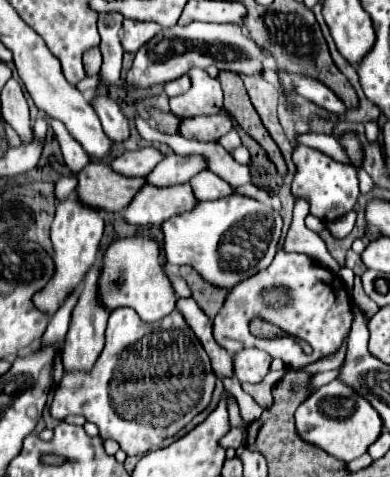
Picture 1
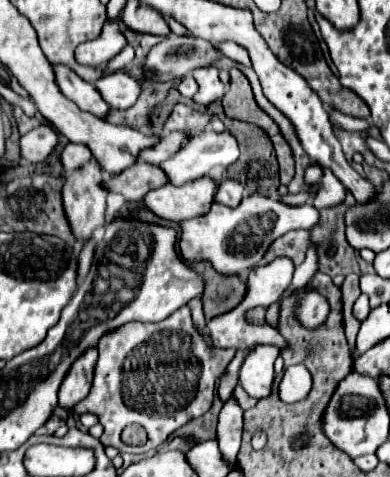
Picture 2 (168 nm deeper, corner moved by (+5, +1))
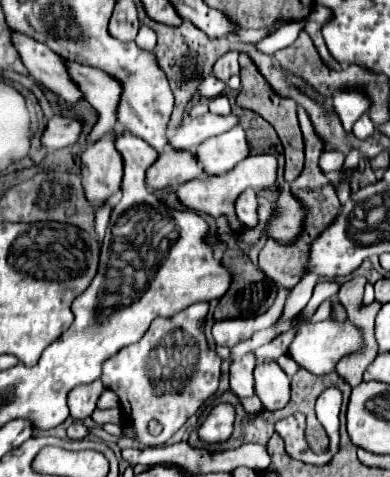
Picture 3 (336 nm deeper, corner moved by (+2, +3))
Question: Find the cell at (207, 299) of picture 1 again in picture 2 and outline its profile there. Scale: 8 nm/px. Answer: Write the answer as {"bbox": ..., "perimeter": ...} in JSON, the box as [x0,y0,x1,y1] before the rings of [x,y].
{"bbox":[192,262,244,318],"perimeter":[[[194,262],[192,270],[196,270],[204,278],[204,292],[202,292],[202,306],[204,316],[214,318],[232,310],[232,306],[240,304],[244,296],[244,280],[240,276],[222,276],[208,266],[208,262]]]}

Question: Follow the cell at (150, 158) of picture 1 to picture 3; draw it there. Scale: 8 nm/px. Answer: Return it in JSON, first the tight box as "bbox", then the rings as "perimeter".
{"bbox":[169,112,239,152],"perimeter":[[[207,112],[205,116],[185,120],[181,124],[181,128],[169,138],[169,142],[173,148],[185,148],[189,152],[195,152],[203,140],[217,136],[217,134],[223,134],[237,124],[239,124],[239,118],[235,114],[217,116],[217,114]]]}

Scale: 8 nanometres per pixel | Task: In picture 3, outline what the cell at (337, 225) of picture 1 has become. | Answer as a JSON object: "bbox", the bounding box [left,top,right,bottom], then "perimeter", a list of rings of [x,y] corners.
{"bbox":[255,362,291,410],"perimeter":[[[263,362],[255,368],[255,392],[265,410],[281,410],[291,398],[291,378],[281,370],[277,362]]]}

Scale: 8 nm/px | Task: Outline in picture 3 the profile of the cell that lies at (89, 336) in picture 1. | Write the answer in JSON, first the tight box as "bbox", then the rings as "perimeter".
{"bbox":[69,380,105,420],"perimeter":[[[95,380],[95,382],[79,386],[79,388],[73,388],[71,396],[69,396],[71,416],[77,418],[77,420],[83,420],[83,418],[91,416],[93,410],[97,408],[97,400],[99,400],[103,390],[105,390],[105,386],[103,386],[101,380]]]}

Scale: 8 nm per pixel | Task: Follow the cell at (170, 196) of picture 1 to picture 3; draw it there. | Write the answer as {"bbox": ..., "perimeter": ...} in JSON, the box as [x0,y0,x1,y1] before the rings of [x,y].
{"bbox":[175,154,277,232],"perimeter":[[[255,154],[249,156],[247,160],[239,162],[231,172],[221,174],[221,176],[207,176],[207,178],[197,178],[197,180],[189,180],[183,186],[179,186],[175,192],[179,196],[179,200],[193,212],[203,212],[209,214],[213,218],[221,218],[225,216],[229,226],[237,232],[243,228],[243,224],[239,222],[237,214],[235,214],[235,200],[239,198],[239,194],[245,188],[253,188],[253,190],[265,190],[271,188],[277,180],[277,156],[275,154]]]}

